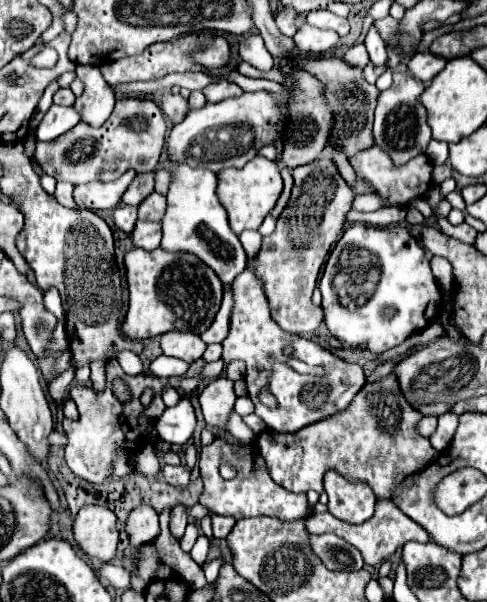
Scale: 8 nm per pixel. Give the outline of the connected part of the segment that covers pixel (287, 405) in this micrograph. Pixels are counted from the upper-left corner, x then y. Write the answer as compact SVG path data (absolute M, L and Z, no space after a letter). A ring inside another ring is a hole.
M244 269L234 279L232 287L234 287L236 307L234 307L232 319L230 319L230 333L222 341L222 347L224 347L222 359L226 363L230 363L234 359L246 361L246 387L248 387L250 399L256 405L254 413L260 419L264 419L264 423L270 429L274 429L278 433L294 433L314 421L320 421L328 415L334 415L336 411L346 409L348 403L352 401L352 397L366 383L364 369L360 365L352 365L352 363L338 359L332 351L316 345L314 341L308 341L298 335L290 335L290 333L282 331L270 317L268 299L264 295L258 275L252 269ZM286 345L294 347L292 357L296 357L308 365L324 367L326 375L314 377L314 375L294 373L294 369L286 363L286 357L282 353L282 349ZM262 389L268 389L276 397L276 403L278 403L276 407L268 407L260 401Z

